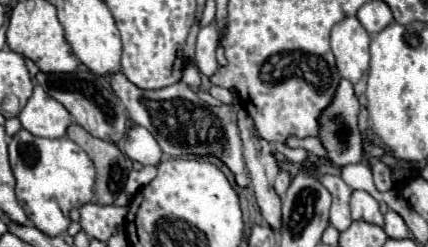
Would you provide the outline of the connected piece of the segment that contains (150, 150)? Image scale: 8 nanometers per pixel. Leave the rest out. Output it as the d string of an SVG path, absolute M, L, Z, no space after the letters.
M133 127L125 139L125 155L141 165L159 165L163 151L147 129Z

